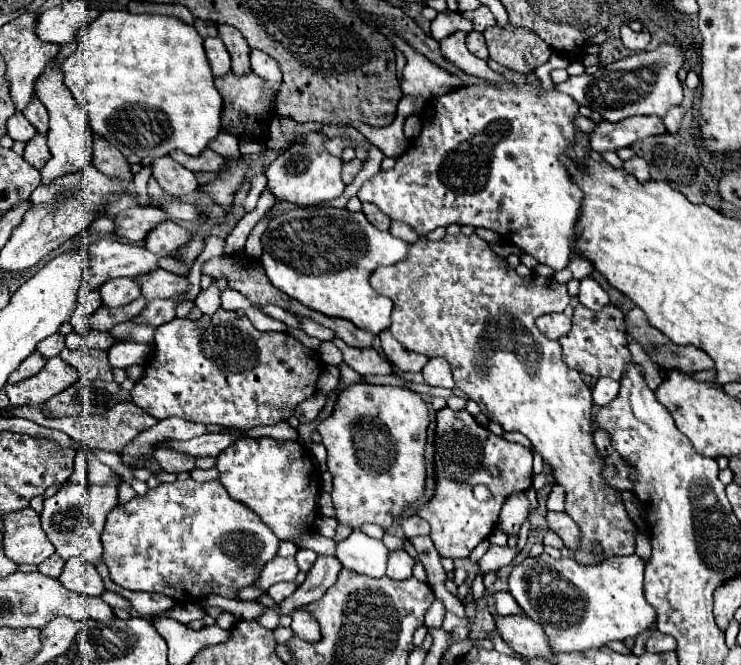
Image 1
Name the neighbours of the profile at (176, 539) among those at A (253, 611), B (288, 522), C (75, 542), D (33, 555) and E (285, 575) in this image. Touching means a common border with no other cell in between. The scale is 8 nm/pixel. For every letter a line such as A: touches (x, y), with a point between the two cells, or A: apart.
A: touches (220, 595)
B: touches (250, 508)
C: touches (102, 531)
D: apart
E: touches (262, 569)

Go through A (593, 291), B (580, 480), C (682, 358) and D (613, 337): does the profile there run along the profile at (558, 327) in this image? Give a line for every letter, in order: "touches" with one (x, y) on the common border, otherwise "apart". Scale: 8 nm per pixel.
A: apart
B: touches (541, 331)
C: apart
D: touches (568, 331)

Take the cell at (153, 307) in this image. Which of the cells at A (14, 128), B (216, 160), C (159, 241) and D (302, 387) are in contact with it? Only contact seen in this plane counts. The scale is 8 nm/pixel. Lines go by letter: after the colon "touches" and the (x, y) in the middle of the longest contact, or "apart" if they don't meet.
A: apart
B: apart
C: apart
D: touches (165, 322)

